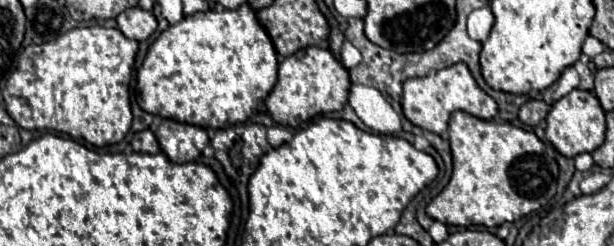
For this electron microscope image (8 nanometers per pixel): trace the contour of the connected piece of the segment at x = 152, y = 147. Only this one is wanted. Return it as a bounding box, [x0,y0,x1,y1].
[130,130,160,154]

